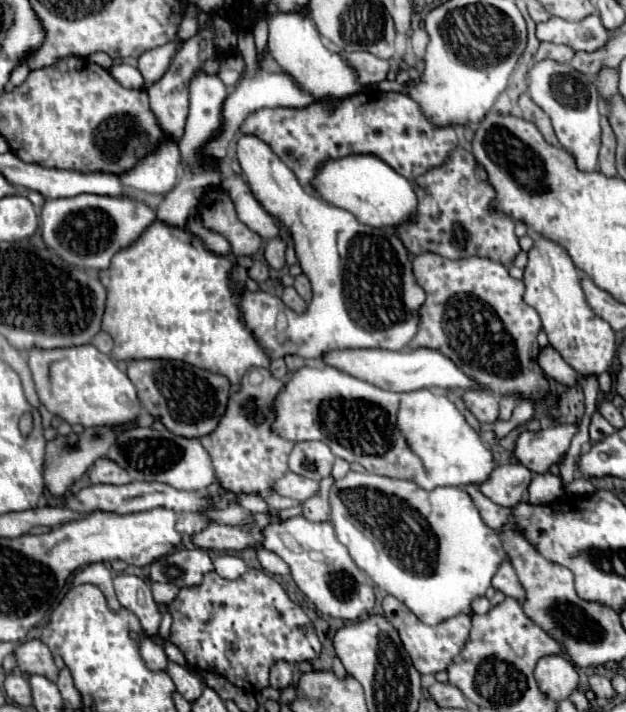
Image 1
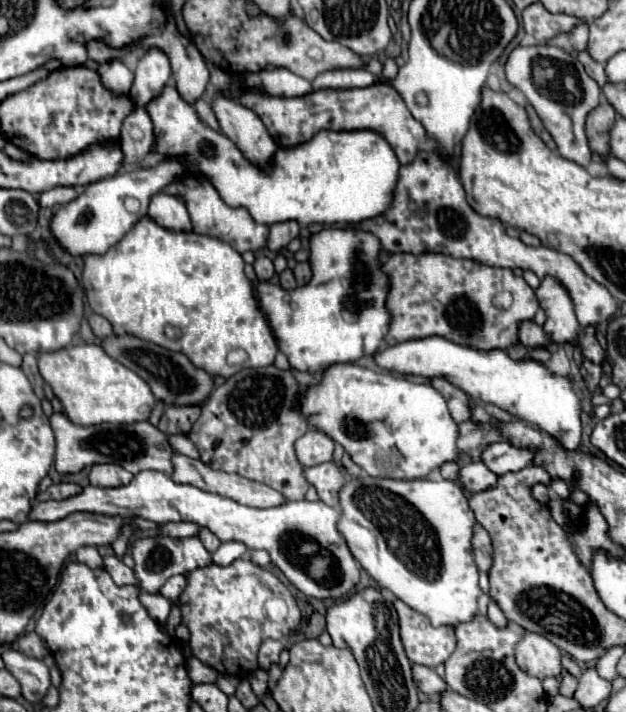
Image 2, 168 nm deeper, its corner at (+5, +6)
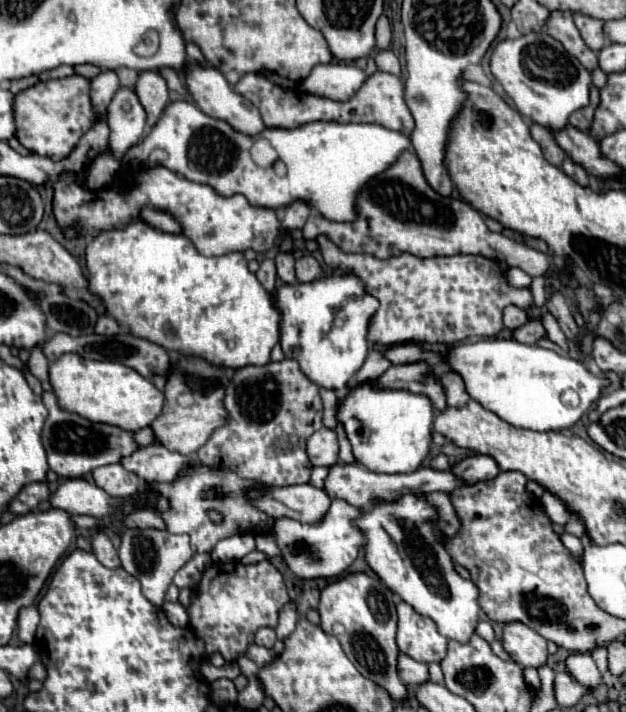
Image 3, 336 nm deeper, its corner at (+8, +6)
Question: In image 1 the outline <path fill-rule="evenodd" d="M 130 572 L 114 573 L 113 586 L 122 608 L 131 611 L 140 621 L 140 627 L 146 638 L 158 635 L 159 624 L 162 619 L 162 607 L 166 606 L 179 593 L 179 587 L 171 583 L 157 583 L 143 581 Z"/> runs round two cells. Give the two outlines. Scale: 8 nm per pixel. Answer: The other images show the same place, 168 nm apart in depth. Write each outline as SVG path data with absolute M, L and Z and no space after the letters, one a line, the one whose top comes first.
M130 572L114 573L113 586L122 608L131 611L140 621L140 627L146 638L158 635L159 624L162 619L162 606L155 603L151 594L149 581L139 579Z
M149 581L149 584L153 600L162 607L171 603L171 601L174 601L180 591L179 587L172 586L171 583L157 583L156 581Z

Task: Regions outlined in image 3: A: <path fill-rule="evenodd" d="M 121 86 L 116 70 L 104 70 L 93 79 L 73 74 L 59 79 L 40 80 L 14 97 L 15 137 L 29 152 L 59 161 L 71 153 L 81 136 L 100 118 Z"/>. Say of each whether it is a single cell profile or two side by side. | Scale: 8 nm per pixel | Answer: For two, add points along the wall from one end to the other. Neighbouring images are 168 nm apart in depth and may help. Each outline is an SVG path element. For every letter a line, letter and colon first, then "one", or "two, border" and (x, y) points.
A: two, border (90, 79), (89, 95), (91, 104), (94, 111), (100, 117)

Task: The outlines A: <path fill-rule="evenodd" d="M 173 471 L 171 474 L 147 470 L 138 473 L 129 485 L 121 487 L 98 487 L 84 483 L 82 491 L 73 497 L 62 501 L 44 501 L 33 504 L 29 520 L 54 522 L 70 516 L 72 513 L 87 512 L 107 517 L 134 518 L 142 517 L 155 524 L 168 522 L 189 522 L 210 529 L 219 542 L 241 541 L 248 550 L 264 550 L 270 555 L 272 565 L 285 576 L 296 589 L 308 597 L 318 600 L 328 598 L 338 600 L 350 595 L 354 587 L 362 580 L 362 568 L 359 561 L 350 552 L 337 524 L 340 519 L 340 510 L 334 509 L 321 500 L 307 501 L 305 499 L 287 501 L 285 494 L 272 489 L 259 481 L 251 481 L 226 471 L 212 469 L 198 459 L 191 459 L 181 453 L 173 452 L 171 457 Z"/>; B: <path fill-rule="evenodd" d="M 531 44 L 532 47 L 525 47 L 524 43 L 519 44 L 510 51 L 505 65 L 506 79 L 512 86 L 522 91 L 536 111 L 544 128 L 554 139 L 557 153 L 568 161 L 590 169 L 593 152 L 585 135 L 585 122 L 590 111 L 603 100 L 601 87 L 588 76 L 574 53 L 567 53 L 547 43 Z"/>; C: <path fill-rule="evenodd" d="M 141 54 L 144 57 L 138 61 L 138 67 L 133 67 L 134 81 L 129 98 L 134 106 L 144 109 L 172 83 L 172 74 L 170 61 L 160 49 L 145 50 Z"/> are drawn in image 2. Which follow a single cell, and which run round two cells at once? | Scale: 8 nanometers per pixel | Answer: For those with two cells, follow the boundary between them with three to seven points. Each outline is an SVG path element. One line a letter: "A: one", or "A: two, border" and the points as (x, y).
A: two, border (170, 474), (174, 481), (217, 492), (250, 506), (268, 507), (287, 502)
B: one
C: one

